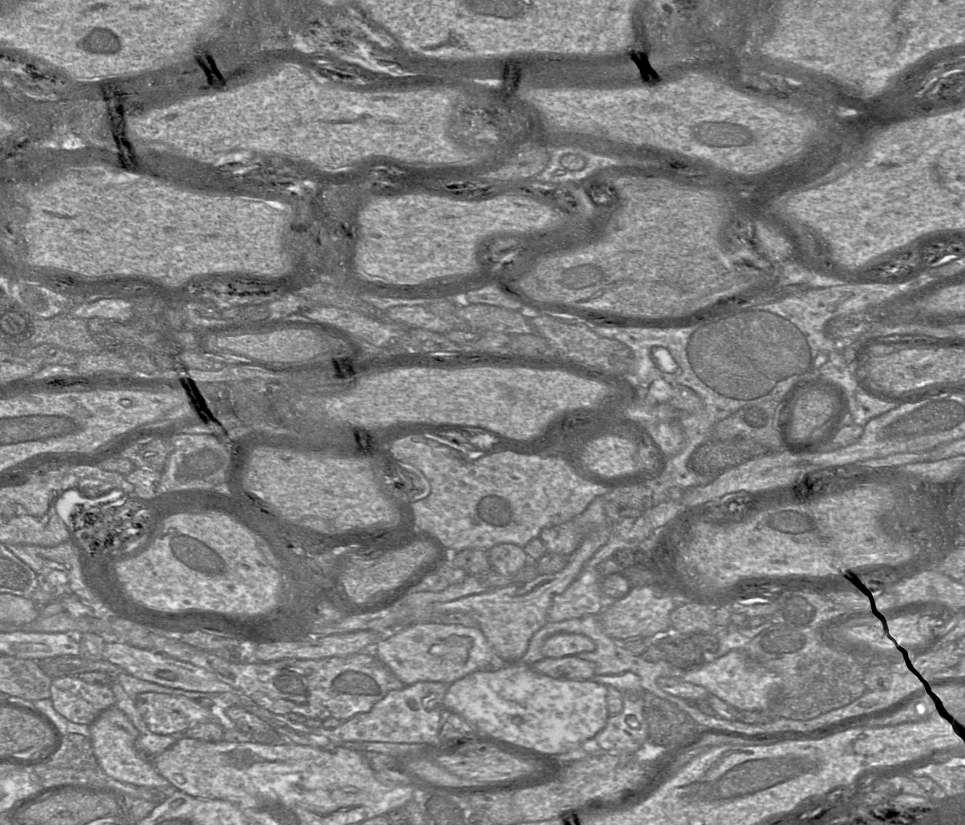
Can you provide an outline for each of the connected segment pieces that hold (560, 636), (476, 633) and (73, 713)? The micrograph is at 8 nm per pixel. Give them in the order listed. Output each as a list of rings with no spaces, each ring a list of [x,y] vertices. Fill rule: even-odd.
[[[558,633],[547,638],[542,645],[544,658],[576,656],[582,652],[595,650],[594,641],[581,634]]]
[[[416,623],[393,635],[382,638],[368,651],[388,666],[395,676],[406,686],[417,682],[453,682],[486,668],[494,660],[494,650],[478,627],[465,627],[459,624]]]
[[[77,676],[53,678],[50,691],[54,709],[76,724],[91,725],[102,712],[115,705],[110,685],[87,683]]]

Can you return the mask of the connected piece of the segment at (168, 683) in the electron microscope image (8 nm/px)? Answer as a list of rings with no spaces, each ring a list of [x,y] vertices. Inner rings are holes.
[[[107,639],[103,650],[103,659],[119,667],[138,679],[155,683],[164,687],[182,689],[202,693],[224,693],[234,691],[230,685],[220,681],[207,670],[191,663],[180,661],[159,653],[131,646],[122,639]]]

